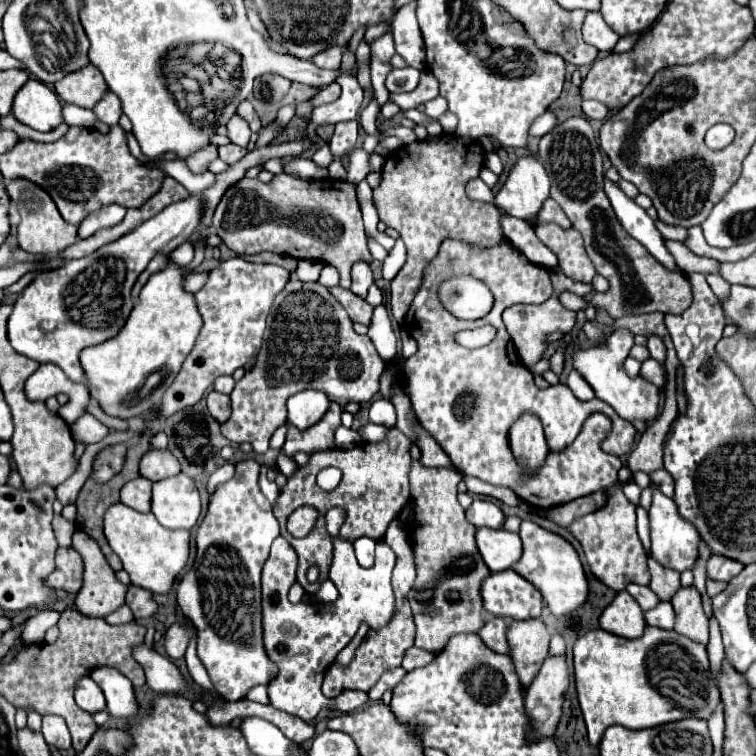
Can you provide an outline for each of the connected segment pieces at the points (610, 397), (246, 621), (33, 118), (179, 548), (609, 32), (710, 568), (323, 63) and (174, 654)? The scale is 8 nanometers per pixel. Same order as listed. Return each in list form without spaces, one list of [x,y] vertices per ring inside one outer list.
[[[620,329],[612,333],[604,343],[588,347],[588,349],[578,349],[572,355],[572,367],[588,381],[588,385],[594,389],[594,395],[602,401],[606,401],[622,419],[626,421],[654,421],[658,413],[658,401],[660,401],[660,389],[652,385],[650,381],[644,381],[642,377],[630,379],[624,371],[624,359],[629,355],[634,345],[634,335]]]
[[[244,459],[236,463],[234,477],[216,489],[208,513],[196,533],[196,561],[178,585],[178,605],[198,629],[198,657],[206,667],[216,691],[226,701],[246,699],[252,687],[268,685],[278,675],[278,667],[268,659],[262,639],[260,571],[268,559],[272,541],[280,535],[280,527],[272,515],[270,501],[260,491],[258,477],[260,463],[256,459]]]
[[[30,77],[14,97],[12,115],[36,131],[52,131],[62,123],[62,105],[54,91]]]
[[[122,503],[110,505],[104,513],[104,535],[112,551],[120,557],[132,585],[152,593],[168,593],[176,575],[184,569],[190,553],[190,533],[162,527],[152,513],[138,513]]]
[[[588,13],[584,27],[582,27],[582,35],[584,41],[594,45],[598,51],[612,51],[614,45],[618,43],[620,35],[614,33],[614,29],[610,29],[604,21],[604,17],[600,13]]]
[[[712,555],[706,563],[706,575],[708,579],[714,581],[730,581],[740,573],[740,569],[742,565],[738,561],[728,561],[726,557],[716,557],[716,555]]]
[[[334,45],[334,47],[324,49],[322,53],[316,53],[316,57],[312,57],[312,63],[322,69],[338,69],[340,57],[342,57],[342,49],[338,45]]]
[[[174,623],[168,631],[166,631],[166,637],[164,637],[164,647],[166,647],[166,653],[170,659],[182,659],[184,653],[186,653],[186,647],[188,647],[188,641],[190,641],[190,631],[178,623]]]

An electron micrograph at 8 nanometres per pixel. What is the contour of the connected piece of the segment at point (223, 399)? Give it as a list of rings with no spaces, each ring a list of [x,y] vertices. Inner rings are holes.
[[[212,391],[208,393],[208,411],[210,415],[222,425],[228,421],[230,417],[230,397],[224,395],[224,393],[218,393],[218,391]]]

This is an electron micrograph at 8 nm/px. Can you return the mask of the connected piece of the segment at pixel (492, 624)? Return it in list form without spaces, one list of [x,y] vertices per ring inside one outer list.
[[[486,617],[484,627],[480,629],[478,637],[482,639],[482,643],[496,651],[496,653],[508,653],[508,645],[506,645],[506,619],[502,617]]]

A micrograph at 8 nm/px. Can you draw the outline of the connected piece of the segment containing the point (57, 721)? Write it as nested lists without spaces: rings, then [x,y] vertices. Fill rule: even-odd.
[[[44,715],[42,717],[42,735],[48,745],[54,745],[60,751],[68,751],[72,747],[66,721],[58,715]]]

